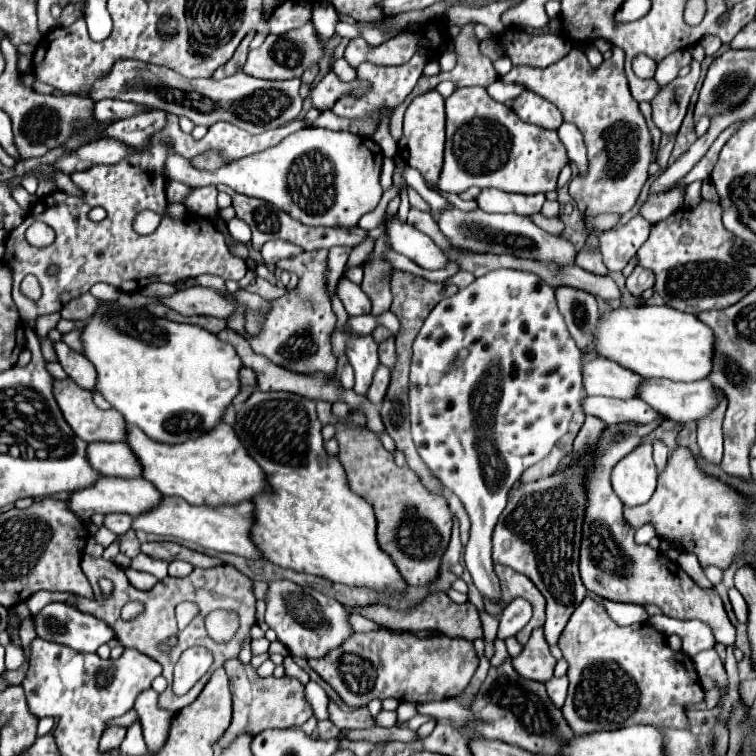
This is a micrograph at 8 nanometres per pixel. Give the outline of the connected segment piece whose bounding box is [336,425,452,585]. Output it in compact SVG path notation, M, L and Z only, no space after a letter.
M336 425L336 439L340 445L340 463L346 471L348 487L374 507L376 537L380 549L392 557L392 563L410 585L428 585L438 575L438 565L450 541L452 513L444 497L428 491L420 477L408 469L398 467L390 451L380 445L376 433L368 429L340 429Z

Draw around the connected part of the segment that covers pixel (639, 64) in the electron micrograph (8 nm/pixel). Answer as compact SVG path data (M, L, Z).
M636 55L632 61L632 71L640 79L652 79L656 73L656 61L652 61L648 55Z

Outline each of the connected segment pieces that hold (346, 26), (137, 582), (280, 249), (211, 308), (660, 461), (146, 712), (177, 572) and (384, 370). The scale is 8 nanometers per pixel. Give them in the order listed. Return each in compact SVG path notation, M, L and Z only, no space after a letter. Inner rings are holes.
M338 23L338 29L336 29L336 33L340 35L340 37L348 37L348 39L356 39L356 37L360 37L362 33L360 33L360 29L356 27L356 25L350 25L350 23Z
M126 569L126 577L136 589L144 589L144 591L152 589L156 585L156 581L158 581L154 575L142 573L142 571L134 571L134 569Z
M266 241L260 249L262 261L266 265L274 265L280 257L290 257L292 253L300 253L300 249L296 249L296 245L288 245L286 241Z
M186 287L176 291L172 297L158 297L158 301L180 315L228 317L228 313L236 309L234 301L228 301L214 289L204 289L204 287Z
M654 439L652 441L652 447L654 447L654 463L658 467L658 473L664 471L664 461L668 461L668 447L660 441L660 439Z
M146 689L134 701L134 711L138 713L144 729L144 739L150 749L150 755L164 745L164 737L168 735L168 725L172 723L174 713L158 707L158 693L154 689Z
M172 561L170 563L170 575L172 577L184 577L184 575L190 575L192 573L192 565L190 563L186 563L186 561Z
M378 365L378 369L374 371L374 379L372 379L372 385L368 389L368 395L366 395L374 405L380 405L380 401L384 399L388 381L390 381L390 369L384 365Z

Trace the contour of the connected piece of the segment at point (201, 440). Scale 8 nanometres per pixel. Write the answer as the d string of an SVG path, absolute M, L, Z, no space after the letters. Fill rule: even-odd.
M226 423L216 425L196 439L174 445L152 441L136 425L126 425L124 441L142 465L142 477L162 495L178 495L192 505L234 505L236 501L250 501L256 493L268 491L264 471L248 457L234 429Z

